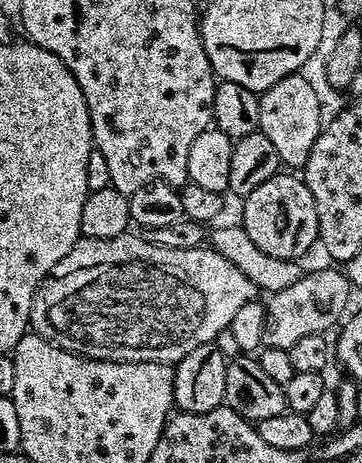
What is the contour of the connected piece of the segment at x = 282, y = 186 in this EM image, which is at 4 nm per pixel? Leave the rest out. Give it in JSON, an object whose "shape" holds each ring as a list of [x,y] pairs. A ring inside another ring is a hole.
{"shape":[[[280,172],[273,175],[265,184],[253,188],[243,199],[243,219],[241,225],[245,232],[249,232],[249,240],[261,248],[269,256],[278,258],[289,258],[292,260],[302,259],[302,254],[307,254],[319,241],[319,225],[317,224],[317,204],[313,204],[313,192],[309,192],[307,183],[302,177],[295,178],[291,172]]]}

